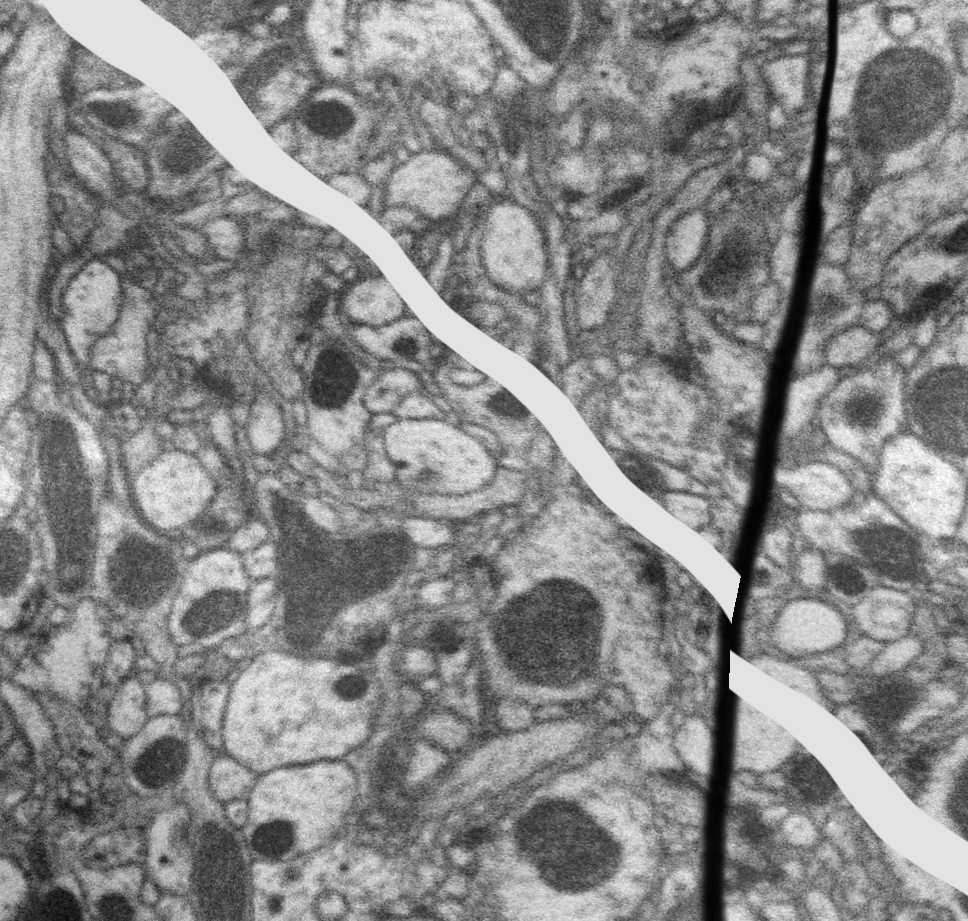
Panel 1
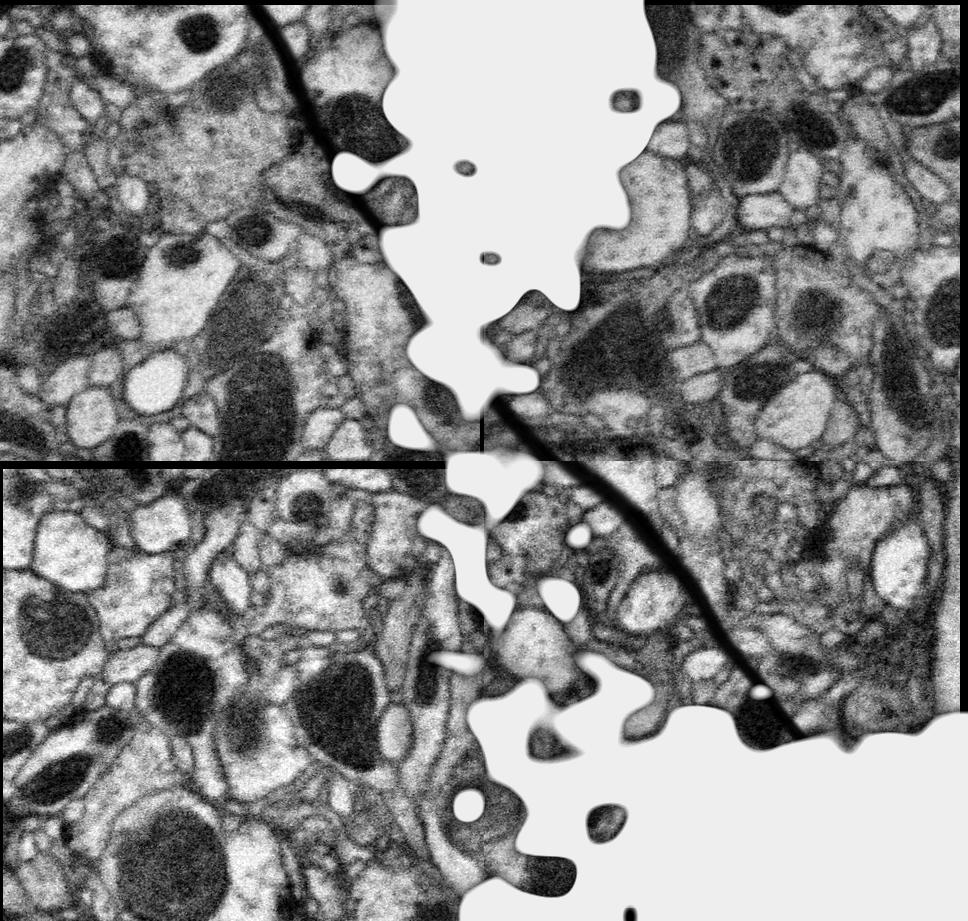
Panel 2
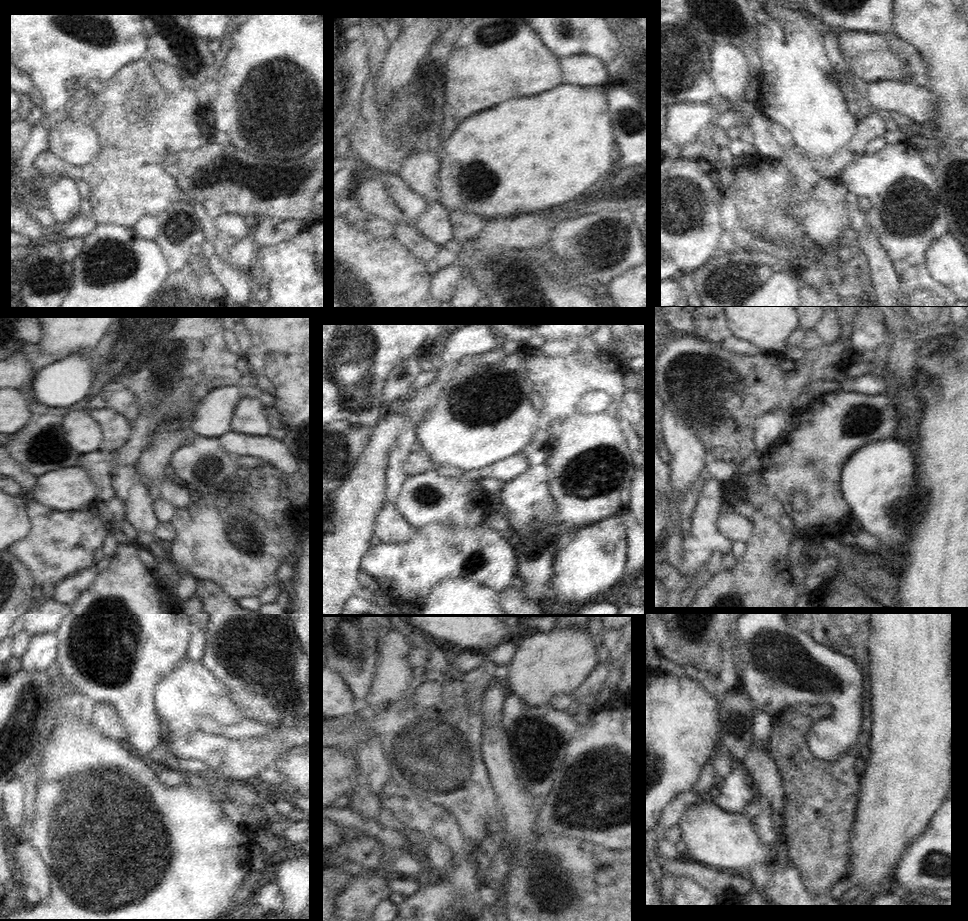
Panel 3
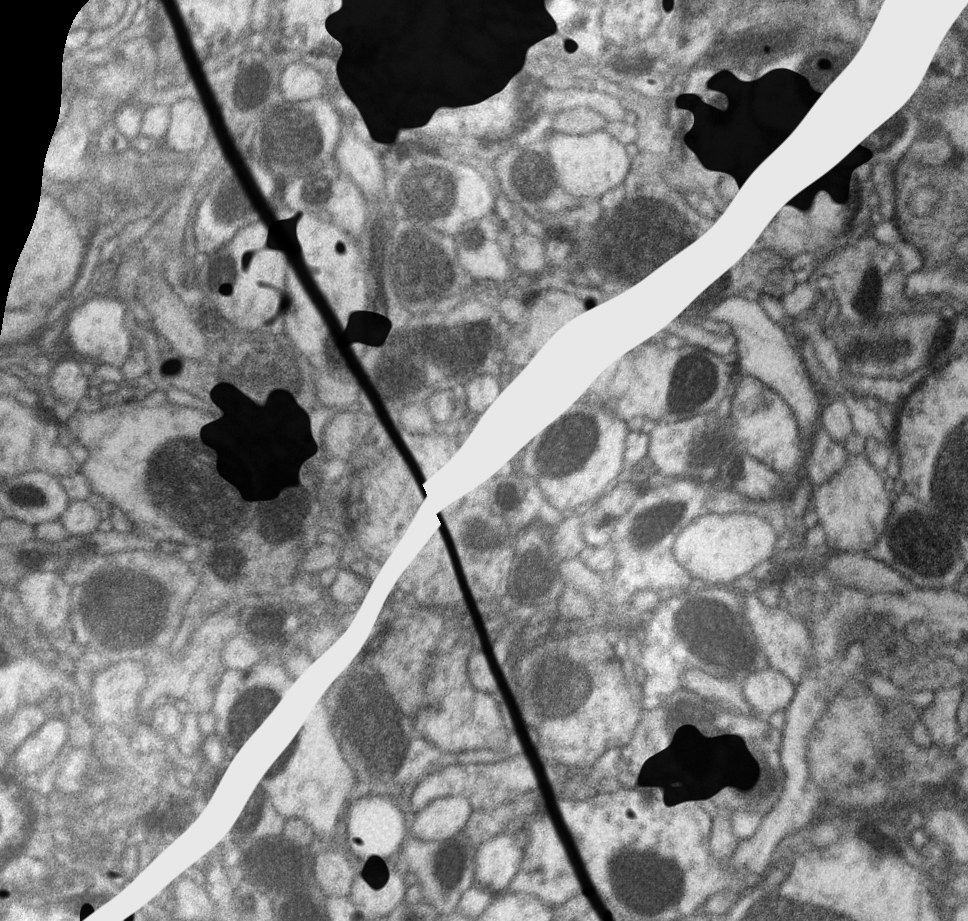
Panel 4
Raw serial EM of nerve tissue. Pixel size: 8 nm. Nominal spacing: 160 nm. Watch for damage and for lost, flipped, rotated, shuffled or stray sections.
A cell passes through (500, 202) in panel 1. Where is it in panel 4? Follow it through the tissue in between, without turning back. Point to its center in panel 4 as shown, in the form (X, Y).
(716, 548)

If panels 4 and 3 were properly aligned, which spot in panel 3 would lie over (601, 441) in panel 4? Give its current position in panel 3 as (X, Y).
(499, 427)

